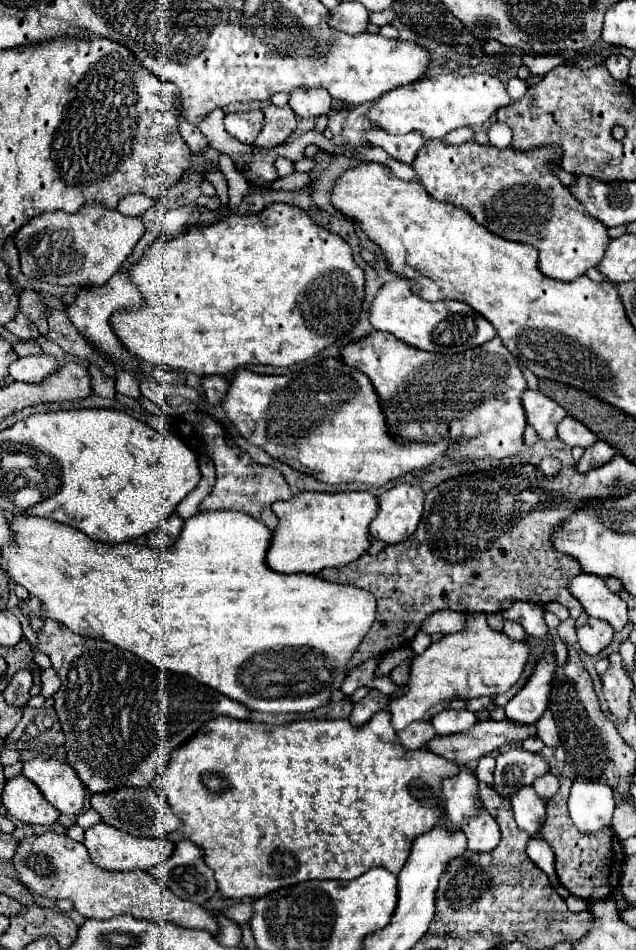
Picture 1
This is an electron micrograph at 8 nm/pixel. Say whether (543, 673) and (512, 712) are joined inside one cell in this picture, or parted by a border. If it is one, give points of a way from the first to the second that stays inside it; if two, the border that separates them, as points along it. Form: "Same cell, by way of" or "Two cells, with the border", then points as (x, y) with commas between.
Same cell, by way of (528, 692)

